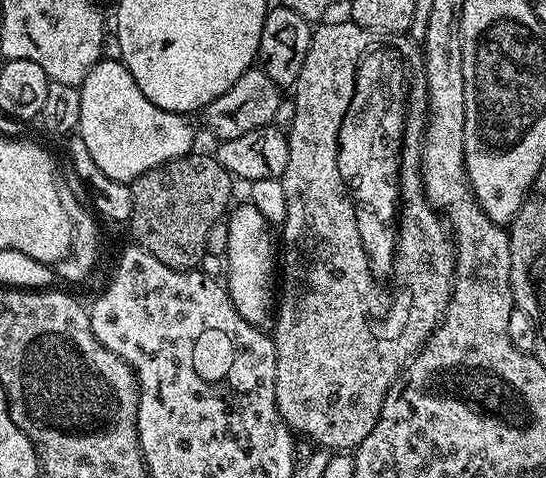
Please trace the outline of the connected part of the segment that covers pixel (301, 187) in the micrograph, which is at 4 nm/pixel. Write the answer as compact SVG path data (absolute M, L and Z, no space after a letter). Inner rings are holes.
M351 20L327 22L313 29L306 61L302 63L302 72L294 87L296 103L290 112L292 125L286 130L288 159L282 179L286 188L286 220L282 223L282 246L288 251L285 254L283 251L282 254L282 293L278 298L274 329L270 337L276 346L276 403L284 423L299 437L301 434L302 437L316 442L312 444L317 447L329 452L352 452L362 444L362 440L366 440L366 436L370 436L374 424L378 424L382 404L392 383L400 377L406 363L415 358L417 352L428 343L428 337L435 332L436 325L443 318L452 295L452 277L456 275L456 252L449 227L445 219L438 215L438 210L428 202L428 197L424 194L424 181L420 177L420 148L425 127L428 125L428 89L424 75L423 49L417 43L415 46L408 39L407 33L383 34L377 30L364 30ZM356 50L362 50L360 68L352 64L356 62ZM398 130L408 132L406 142L396 144ZM376 279L390 292L396 307L389 296L376 286Z

